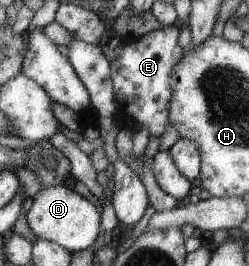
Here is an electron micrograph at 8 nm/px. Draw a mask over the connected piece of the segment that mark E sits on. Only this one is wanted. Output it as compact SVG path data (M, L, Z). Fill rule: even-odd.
M163 25L163 28L148 32L138 38L124 38L123 50L117 60L110 62L111 80L113 80L115 117L119 118L121 129L131 126L143 126L155 138L169 126L169 104L174 93L172 73L182 60L183 48L179 46L180 30L175 25Z

